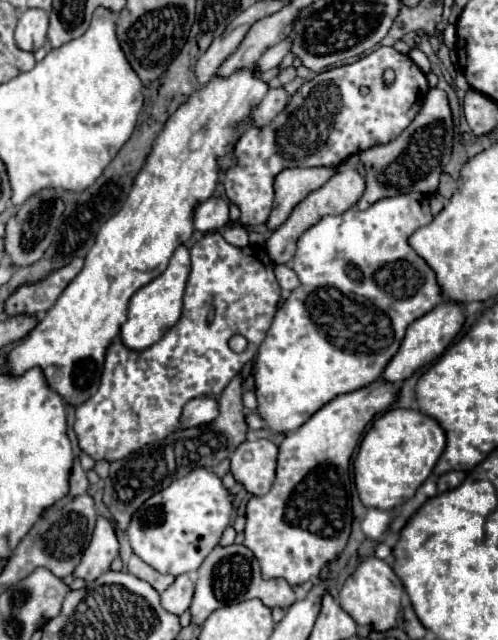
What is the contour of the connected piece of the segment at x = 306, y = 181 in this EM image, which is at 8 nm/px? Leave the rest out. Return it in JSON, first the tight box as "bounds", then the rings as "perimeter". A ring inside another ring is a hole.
{"bounds":[266,168,337,233],"perimeter":[[[291,168],[281,170],[274,181],[273,210],[266,223],[268,231],[272,233],[285,220],[293,208],[313,190],[321,188],[337,168]]]}

